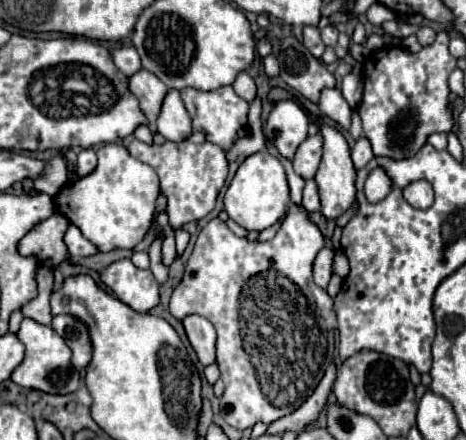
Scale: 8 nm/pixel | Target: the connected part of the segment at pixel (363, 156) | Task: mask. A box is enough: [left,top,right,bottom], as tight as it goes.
[352,137,372,169]

